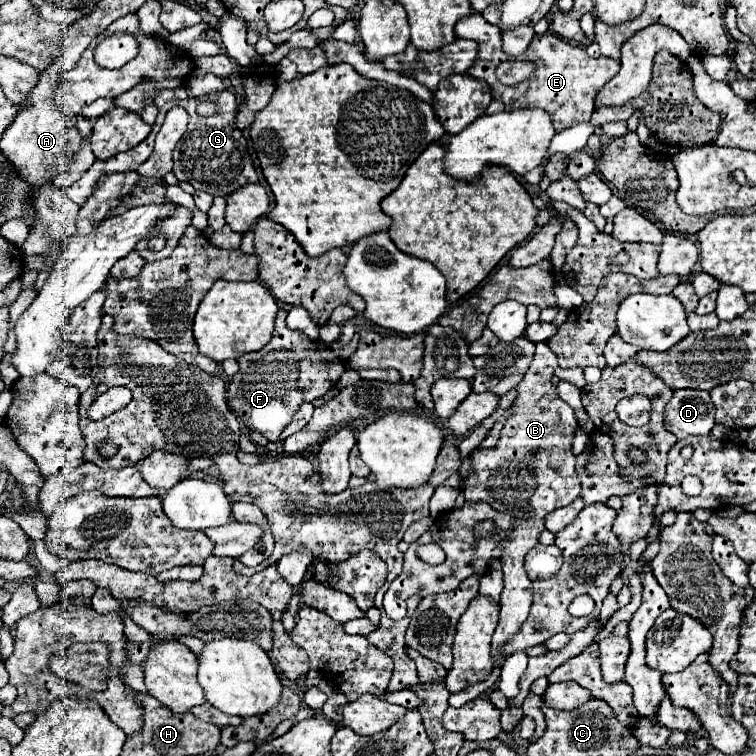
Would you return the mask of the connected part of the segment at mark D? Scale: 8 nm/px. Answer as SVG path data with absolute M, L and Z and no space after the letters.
M676 390L664 412L664 426L678 440L700 434L708 436L714 428L715 407L704 390Z

